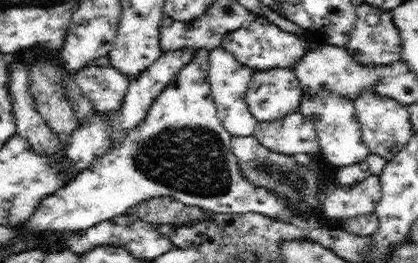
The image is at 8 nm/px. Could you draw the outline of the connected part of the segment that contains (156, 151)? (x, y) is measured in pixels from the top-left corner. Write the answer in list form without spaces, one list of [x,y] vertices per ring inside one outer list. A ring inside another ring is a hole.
[[[201,49],[196,57],[190,60],[164,91],[154,100],[147,110],[146,117],[126,133],[126,137],[118,147],[112,148],[106,155],[95,158],[88,169],[81,171],[65,187],[57,189],[52,195],[42,199],[38,209],[27,218],[25,237],[19,232],[17,237],[21,243],[30,239],[38,239],[49,233],[82,232],[101,221],[111,220],[128,214],[132,207],[152,198],[171,197],[181,204],[202,208],[211,213],[261,213],[274,220],[292,221],[298,216],[290,217],[290,208],[278,195],[273,195],[266,188],[255,188],[244,180],[239,171],[237,157],[231,152],[232,135],[217,116],[217,105],[214,103],[211,85],[209,84],[209,52]]]

